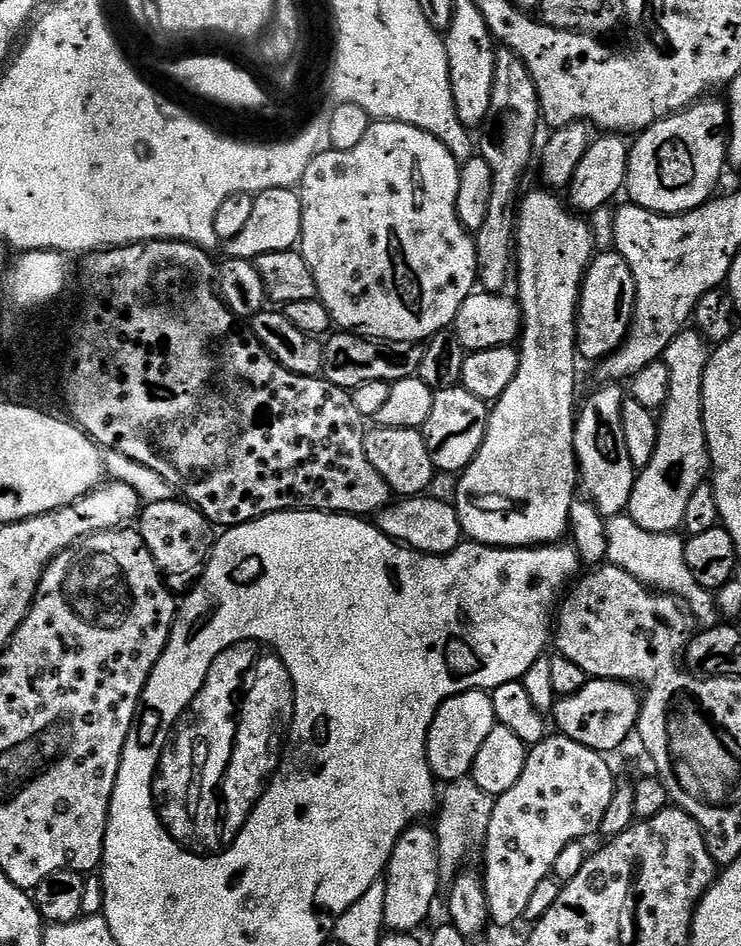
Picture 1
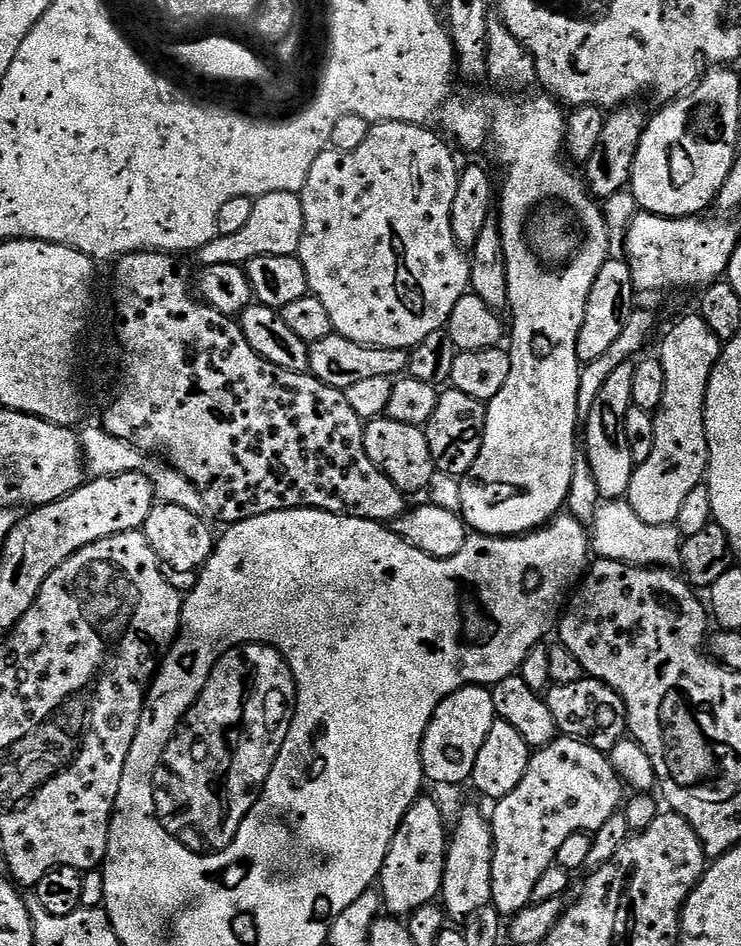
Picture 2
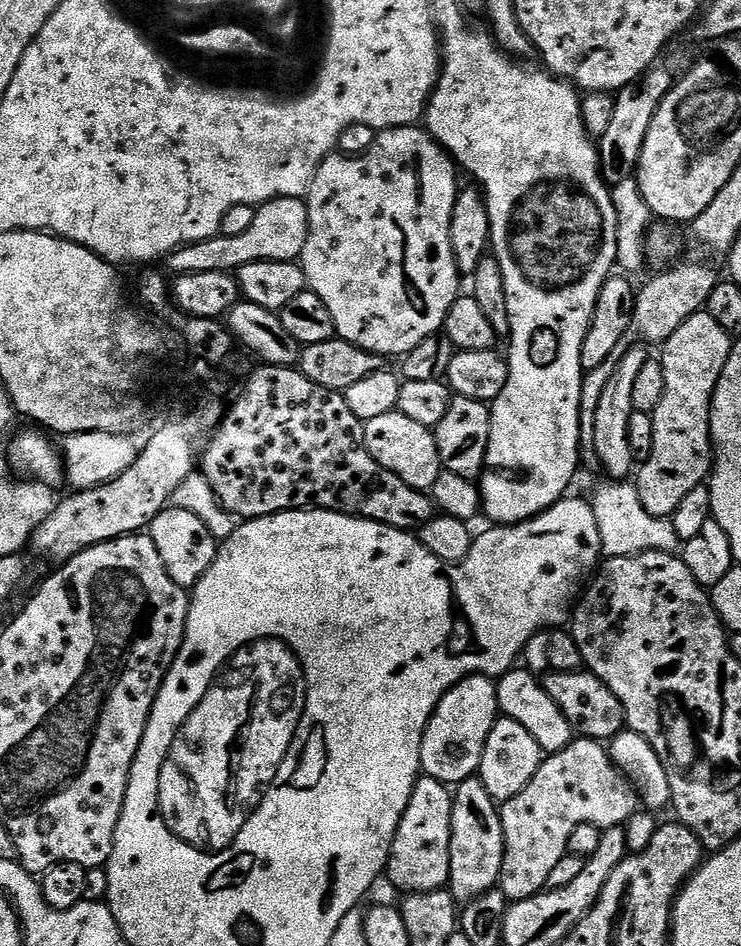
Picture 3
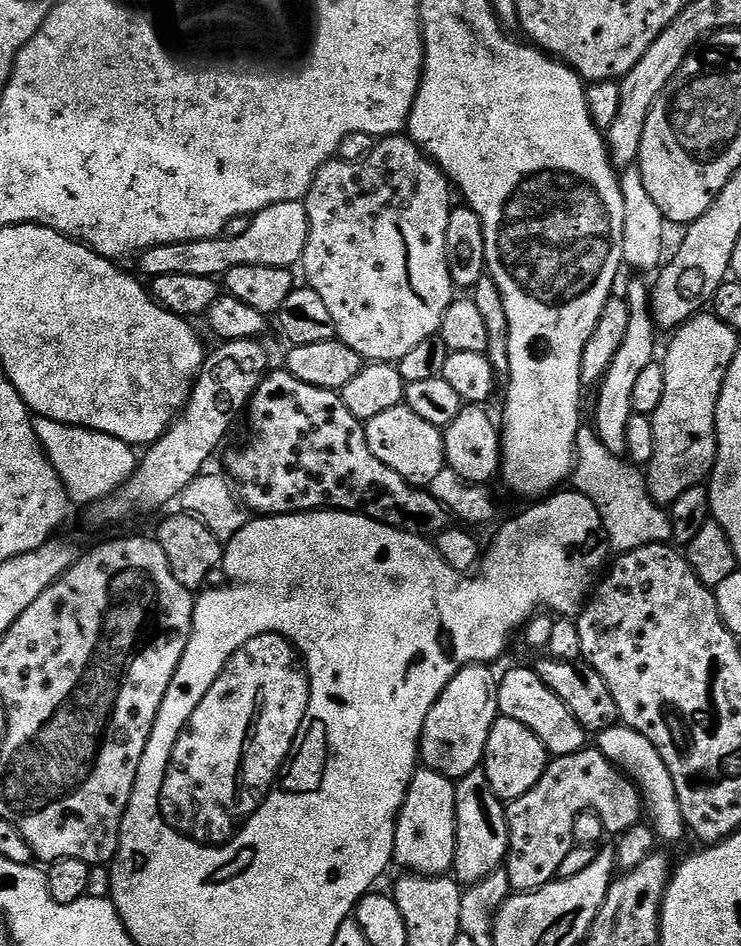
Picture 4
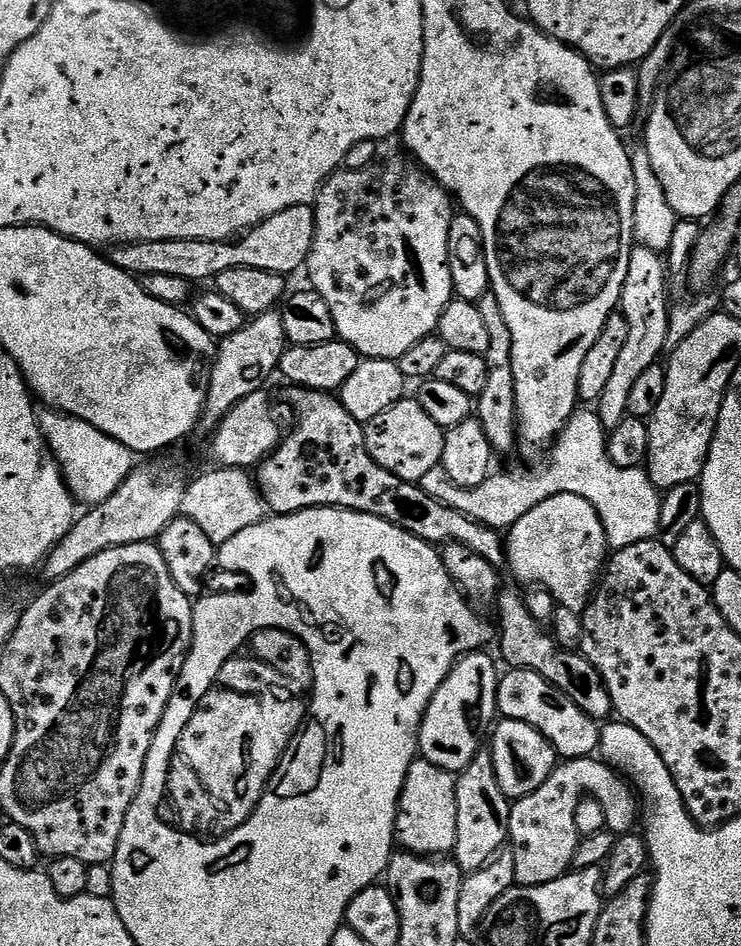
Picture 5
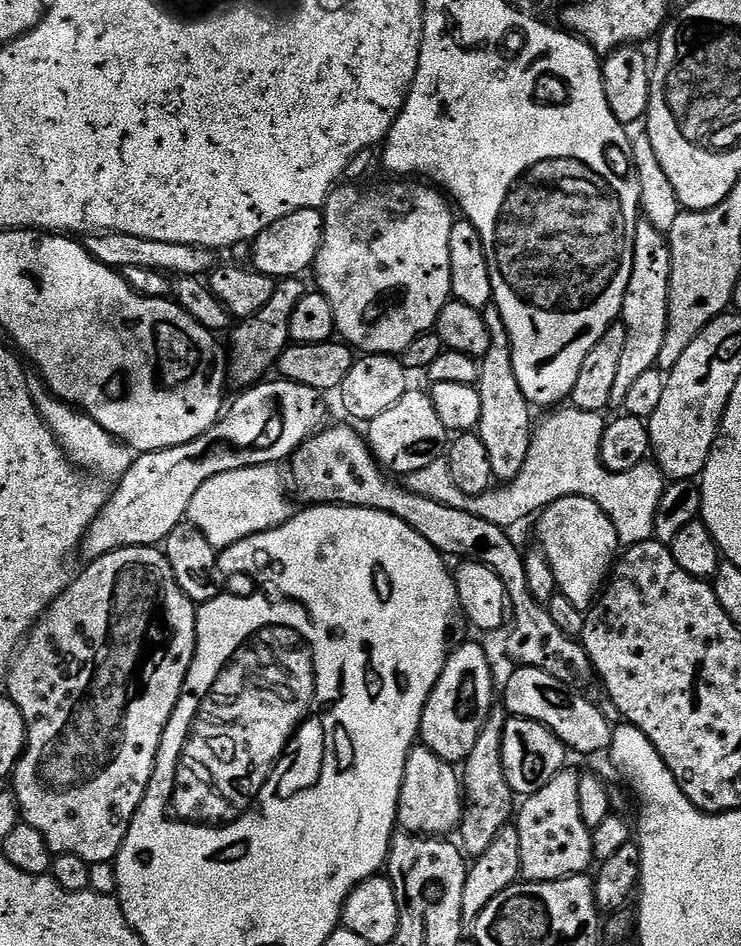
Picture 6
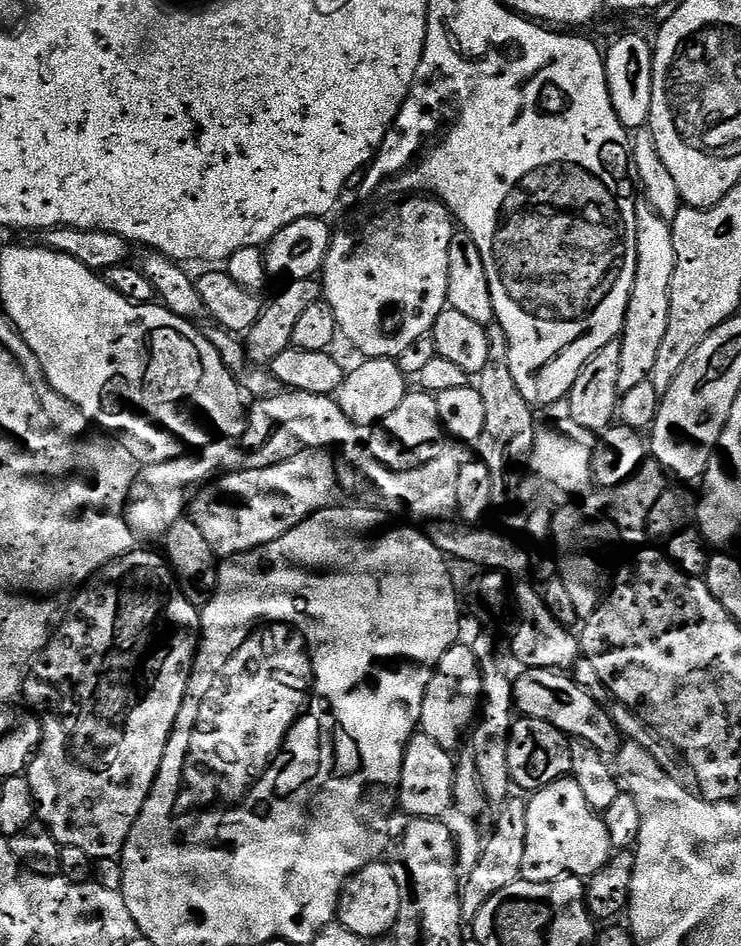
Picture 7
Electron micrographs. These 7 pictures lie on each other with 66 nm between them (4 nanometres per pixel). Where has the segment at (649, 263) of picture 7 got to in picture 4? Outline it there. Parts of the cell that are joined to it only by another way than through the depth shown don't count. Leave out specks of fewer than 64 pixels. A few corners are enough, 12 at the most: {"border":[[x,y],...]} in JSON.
{"border":[[630,281],[626,330],[598,385],[597,438],[624,452],[634,385],[657,359],[649,285]]}

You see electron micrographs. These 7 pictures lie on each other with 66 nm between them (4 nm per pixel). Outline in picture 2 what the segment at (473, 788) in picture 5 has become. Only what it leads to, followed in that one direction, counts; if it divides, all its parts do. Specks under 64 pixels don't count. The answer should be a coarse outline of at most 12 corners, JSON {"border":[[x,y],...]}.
{"border":[[468,804],[451,829],[438,897],[460,922],[492,902],[494,834]]}

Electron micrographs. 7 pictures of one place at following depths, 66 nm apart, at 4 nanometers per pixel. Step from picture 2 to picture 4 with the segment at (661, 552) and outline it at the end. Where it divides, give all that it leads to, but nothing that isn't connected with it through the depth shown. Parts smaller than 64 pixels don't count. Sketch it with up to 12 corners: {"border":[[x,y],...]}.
{"border":[[576,436],[570,484],[617,553],[672,540],[645,473]]}

